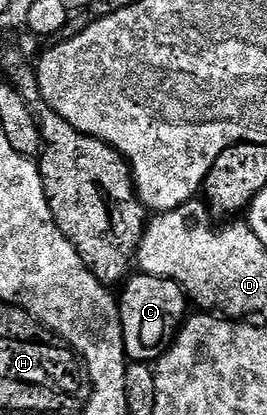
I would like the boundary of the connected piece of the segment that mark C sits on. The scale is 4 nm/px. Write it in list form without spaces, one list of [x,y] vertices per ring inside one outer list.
[[[140,272],[139,277],[135,276],[131,275],[126,278],[122,286],[123,294],[118,294],[117,297],[125,339],[123,349],[132,362],[154,363],[163,356],[165,346],[179,332],[188,316],[189,298],[176,281],[154,277],[145,272]]]

